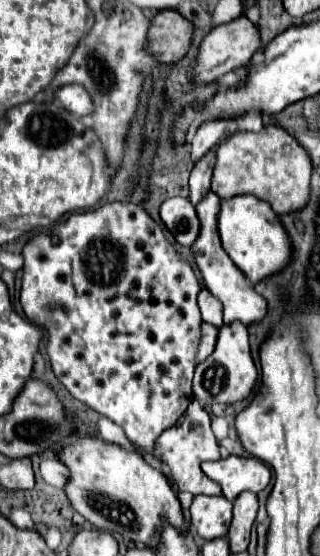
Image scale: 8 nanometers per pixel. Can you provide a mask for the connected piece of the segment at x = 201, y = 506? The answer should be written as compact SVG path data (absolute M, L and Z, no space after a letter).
M195 496L191 504L191 524L205 540L221 538L231 524L231 502L223 496Z

